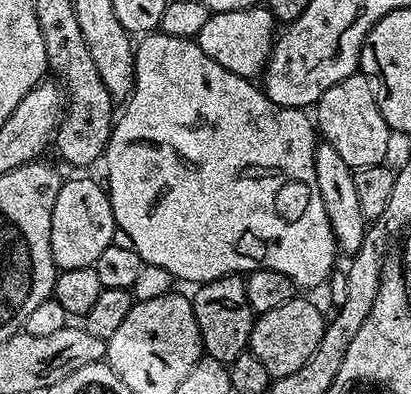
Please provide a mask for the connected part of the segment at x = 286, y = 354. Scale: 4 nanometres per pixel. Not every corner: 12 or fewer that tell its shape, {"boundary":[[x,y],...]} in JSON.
{"boundary":[[301,295],[254,320],[248,352],[270,378],[315,355],[326,314]]}

